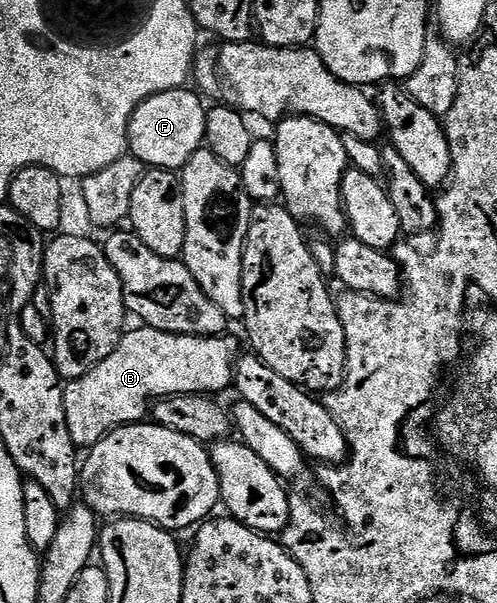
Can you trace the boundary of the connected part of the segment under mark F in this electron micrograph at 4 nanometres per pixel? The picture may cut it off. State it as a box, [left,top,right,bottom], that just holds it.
[128,87,208,169]

